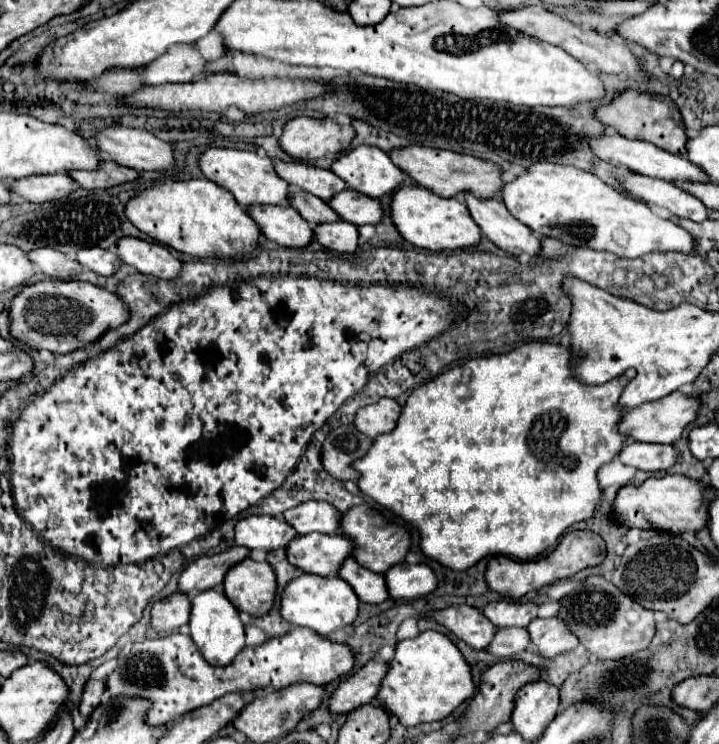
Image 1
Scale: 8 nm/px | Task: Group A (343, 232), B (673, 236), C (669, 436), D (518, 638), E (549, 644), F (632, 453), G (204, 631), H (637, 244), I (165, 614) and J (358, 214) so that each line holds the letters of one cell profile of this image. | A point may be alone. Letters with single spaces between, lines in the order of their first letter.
A
B H
C
D
E
F
G
I
J

